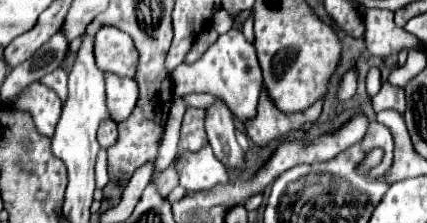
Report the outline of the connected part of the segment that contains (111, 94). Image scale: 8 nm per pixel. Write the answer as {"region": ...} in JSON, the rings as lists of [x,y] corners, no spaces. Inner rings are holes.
{"region":[[[105,75],[107,81],[107,107],[111,107],[109,111],[113,113],[113,119],[117,119],[117,123],[125,121],[131,111],[137,105],[137,91],[139,87],[135,85],[133,79],[127,77],[119,77],[119,75]]]}

